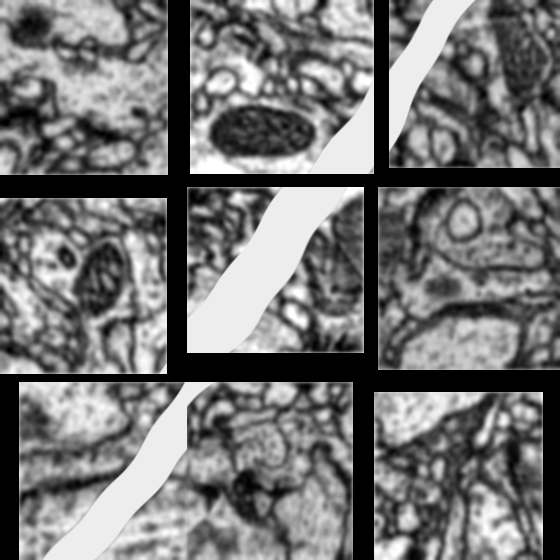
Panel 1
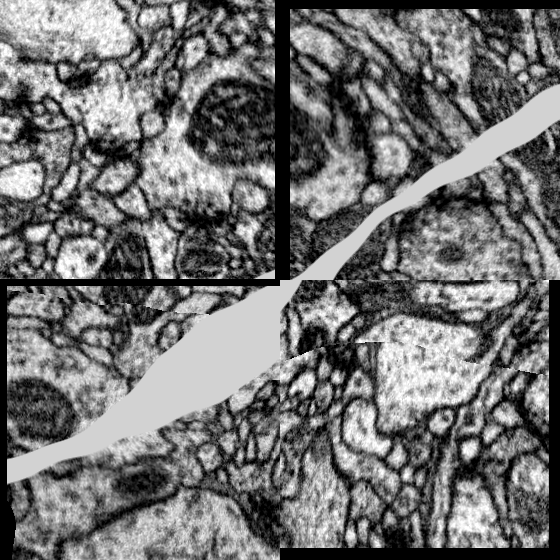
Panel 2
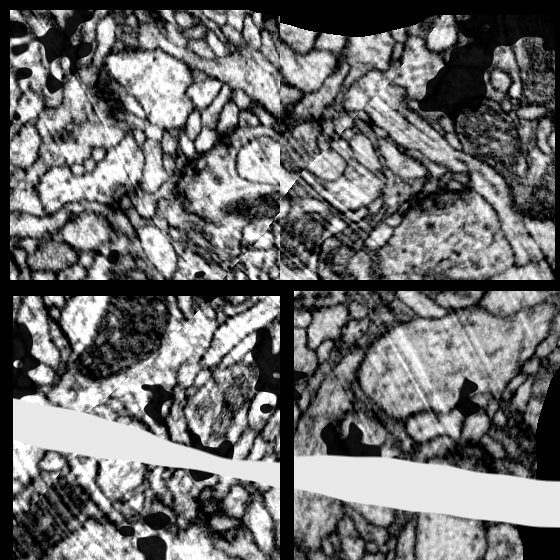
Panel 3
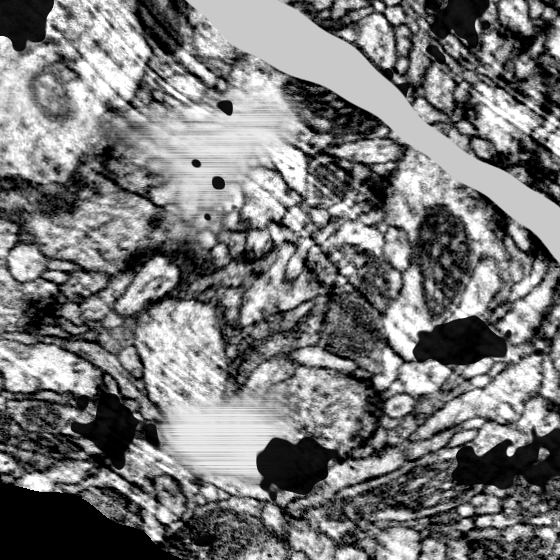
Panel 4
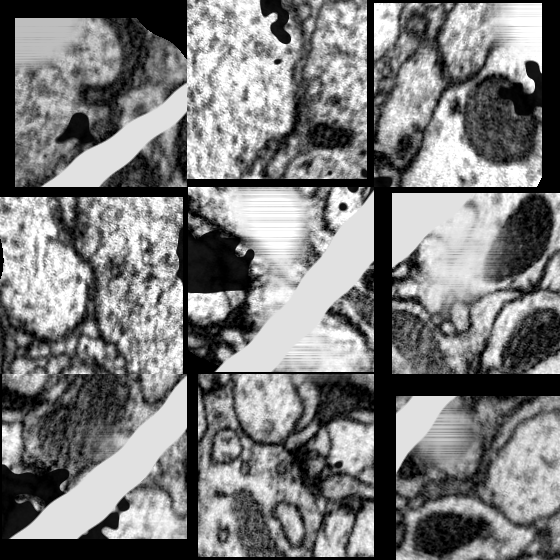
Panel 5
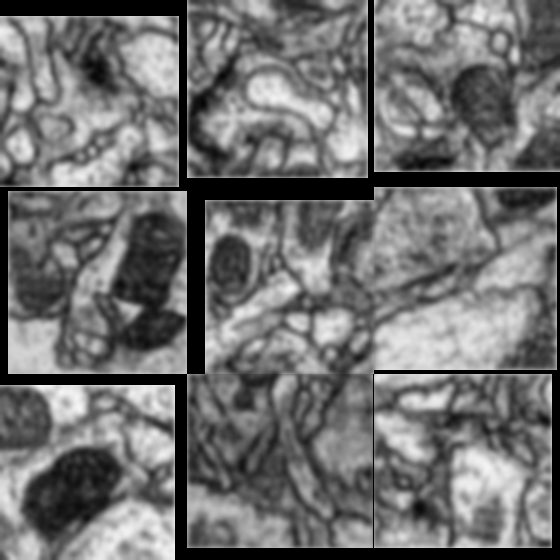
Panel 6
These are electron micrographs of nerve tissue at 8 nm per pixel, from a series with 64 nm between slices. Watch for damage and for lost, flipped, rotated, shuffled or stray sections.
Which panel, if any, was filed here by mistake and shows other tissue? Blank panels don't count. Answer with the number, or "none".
5

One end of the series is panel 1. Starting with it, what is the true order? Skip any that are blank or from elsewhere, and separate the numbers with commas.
1, 2, 4, 3, 6

